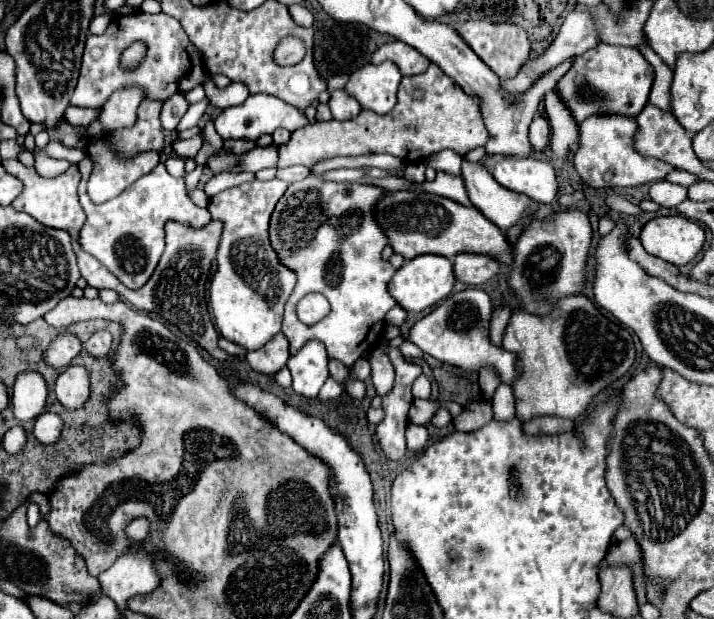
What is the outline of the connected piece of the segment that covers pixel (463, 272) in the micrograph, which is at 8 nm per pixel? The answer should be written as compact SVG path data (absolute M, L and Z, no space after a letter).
M462 252L454 258L454 276L456 280L470 284L470 286L480 286L486 280L490 280L500 268L500 262L492 256L484 254L468 254Z

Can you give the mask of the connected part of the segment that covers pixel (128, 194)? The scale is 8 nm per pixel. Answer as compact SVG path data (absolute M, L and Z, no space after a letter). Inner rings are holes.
M86 156L78 164L78 168L82 174L82 182L78 188L80 204L88 216L78 244L84 252L98 258L130 290L138 290L150 280L164 252L164 224L168 220L184 222L190 226L206 226L206 208L198 208L188 198L186 180L170 176L162 162L152 172L138 178L130 188L126 188L126 192L104 204L94 204L86 192L86 182L94 168L94 158Z

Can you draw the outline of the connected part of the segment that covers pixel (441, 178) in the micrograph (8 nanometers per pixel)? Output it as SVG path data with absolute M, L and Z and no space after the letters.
M438 172L434 182L414 184L414 188L416 190L430 192L430 194L444 196L444 198L450 198L450 200L456 200L456 202L460 202L464 206L472 206L470 198L468 198L468 192L466 192L466 186L464 186L464 180L460 176L452 176L452 174L446 174L446 172Z

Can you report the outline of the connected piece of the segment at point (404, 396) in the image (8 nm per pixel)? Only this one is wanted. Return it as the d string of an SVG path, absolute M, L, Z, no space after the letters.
M384 348L384 352L390 356L390 360L392 360L392 364L394 364L394 368L396 368L396 384L394 384L392 392L388 392L388 394L382 398L382 408L384 408L386 416L384 416L384 420L376 426L376 438L378 438L378 444L380 444L382 454L384 454L388 460L398 462L398 460L406 454L406 436L404 436L404 434L406 434L406 428L408 428L408 424L410 424L410 420L408 420L408 410L410 410L410 406L412 406L412 400L414 400L414 396L412 396L412 384L414 384L414 380L422 374L422 368L420 368L418 364L412 364L412 362L404 360L402 354L398 352L398 348Z

